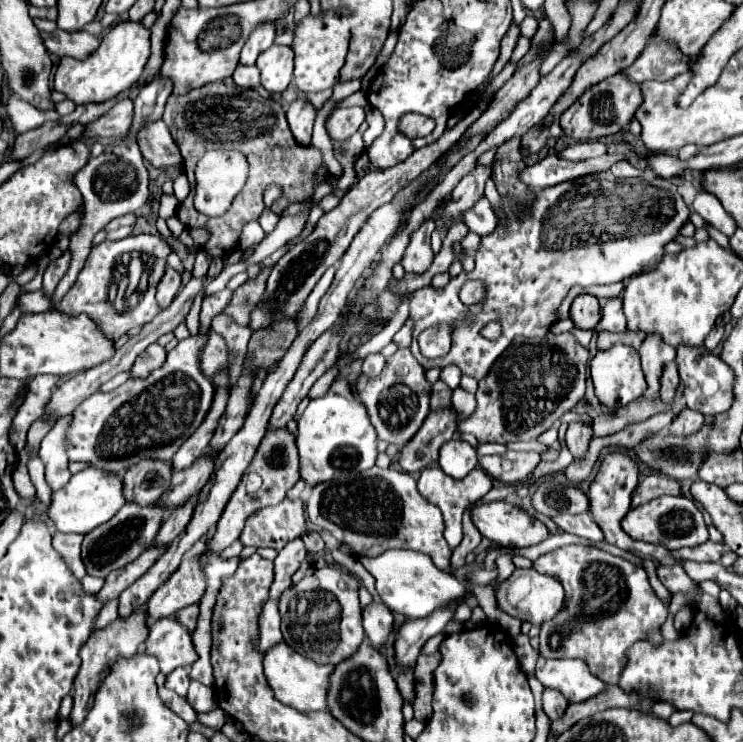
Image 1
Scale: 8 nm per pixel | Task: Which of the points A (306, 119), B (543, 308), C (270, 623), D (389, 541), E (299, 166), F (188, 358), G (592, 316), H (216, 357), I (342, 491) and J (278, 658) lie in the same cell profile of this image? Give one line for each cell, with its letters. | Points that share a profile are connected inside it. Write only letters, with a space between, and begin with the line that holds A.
A
B
C
D I
E
F
G
H
J

